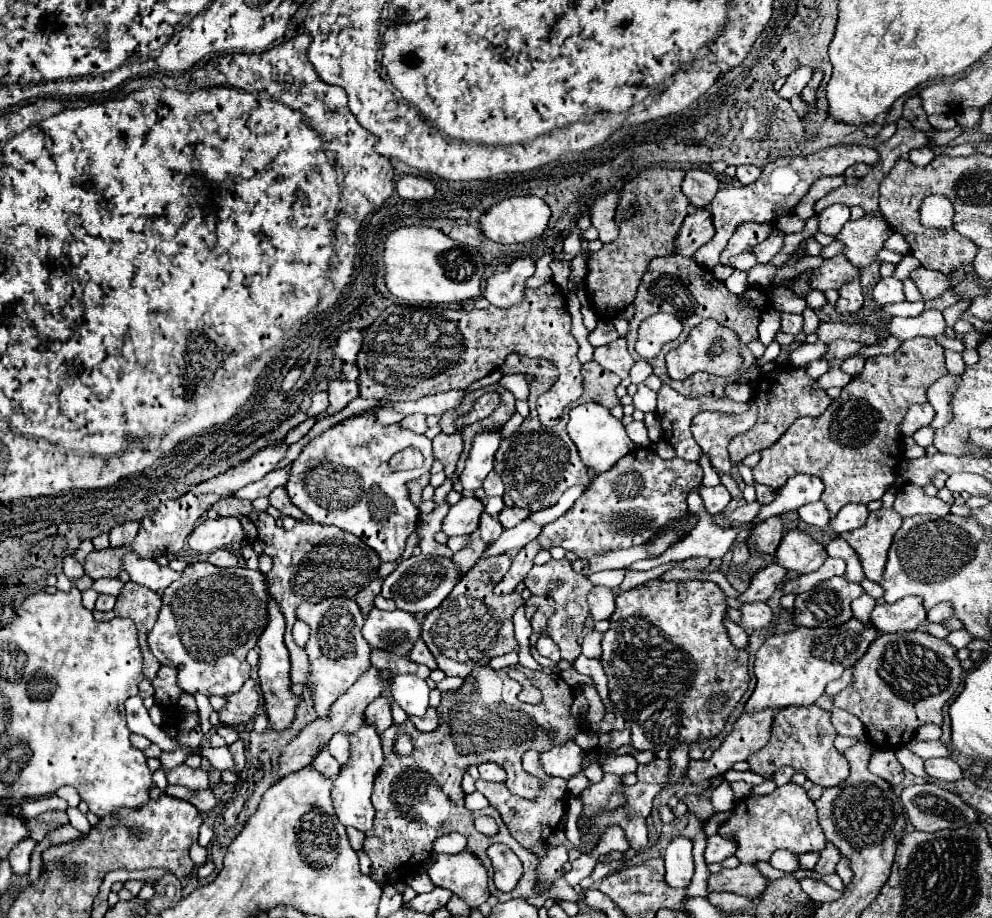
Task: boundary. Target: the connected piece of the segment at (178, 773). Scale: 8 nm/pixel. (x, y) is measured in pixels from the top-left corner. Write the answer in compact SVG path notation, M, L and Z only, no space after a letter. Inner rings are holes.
M178 765L170 771L166 771L166 779L172 785L184 785L190 789L206 789L208 787L208 775L204 769L190 769L188 765Z

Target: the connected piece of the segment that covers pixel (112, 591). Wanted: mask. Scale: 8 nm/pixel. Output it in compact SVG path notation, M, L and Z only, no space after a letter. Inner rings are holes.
M96 579L96 581L92 583L92 589L94 589L96 593L106 593L106 595L118 597L118 593L120 593L120 589L122 589L122 581L118 581L118 579Z

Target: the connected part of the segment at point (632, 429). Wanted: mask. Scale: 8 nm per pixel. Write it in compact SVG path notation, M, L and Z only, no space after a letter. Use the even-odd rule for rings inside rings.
M633 421L626 425L626 433L637 447L653 447L648 439L647 429L642 421Z

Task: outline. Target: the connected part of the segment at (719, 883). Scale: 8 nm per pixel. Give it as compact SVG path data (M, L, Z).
M738 865L736 869L722 869L708 877L708 891L738 893L748 899L758 899L766 889L768 879L754 865Z

